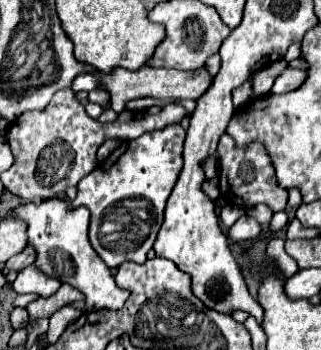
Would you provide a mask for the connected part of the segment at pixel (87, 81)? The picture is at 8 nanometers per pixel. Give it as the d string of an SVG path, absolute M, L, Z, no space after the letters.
M79 75L77 81L73 81L73 91L93 91L97 89L97 81L91 75Z

